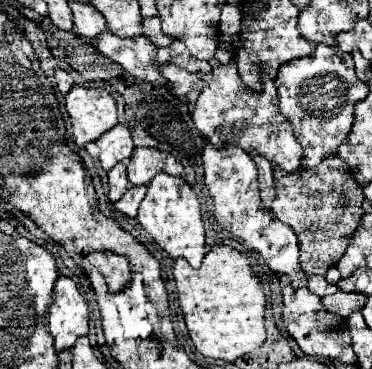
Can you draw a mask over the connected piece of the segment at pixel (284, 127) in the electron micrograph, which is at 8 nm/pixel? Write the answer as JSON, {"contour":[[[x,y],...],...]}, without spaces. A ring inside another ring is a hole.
{"contour":[[[234,62],[224,64],[218,70],[212,70],[204,78],[206,84],[198,100],[190,108],[190,114],[196,128],[208,142],[216,146],[220,146],[220,142],[230,142],[230,146],[240,146],[246,152],[256,150],[260,156],[268,158],[274,168],[280,168],[288,174],[300,168],[302,146],[296,142],[290,122],[278,110],[277,86],[274,79],[264,74],[262,92],[248,90],[240,80]]]}

